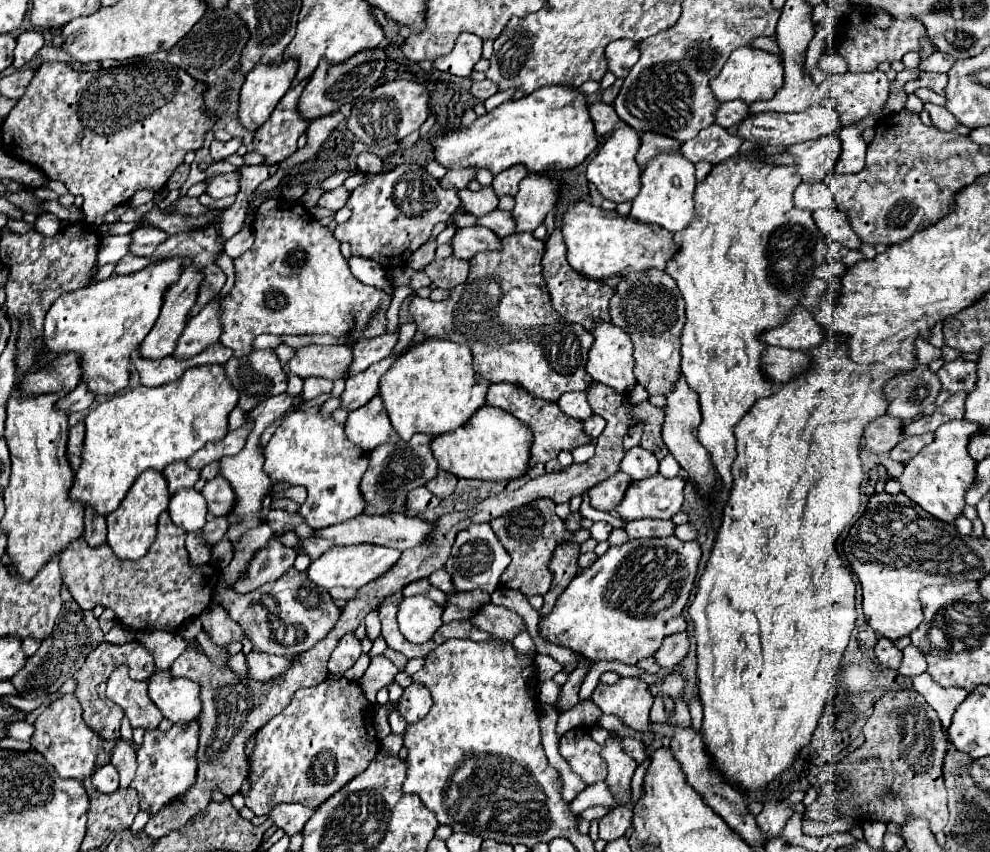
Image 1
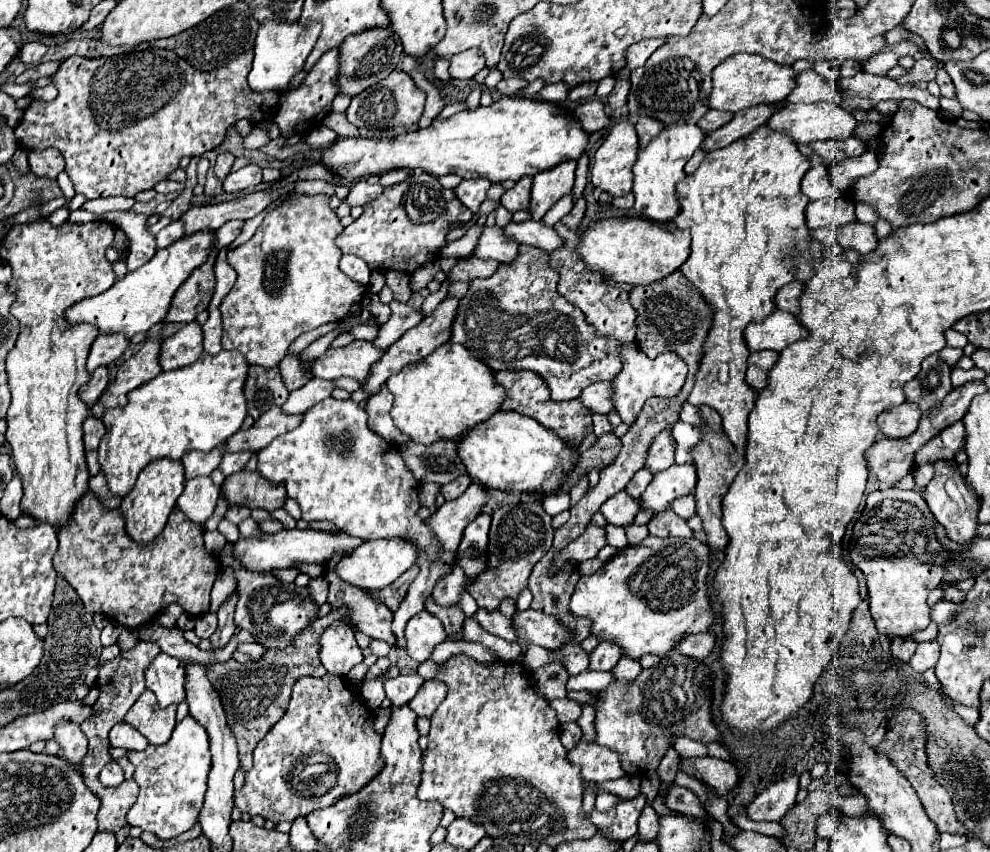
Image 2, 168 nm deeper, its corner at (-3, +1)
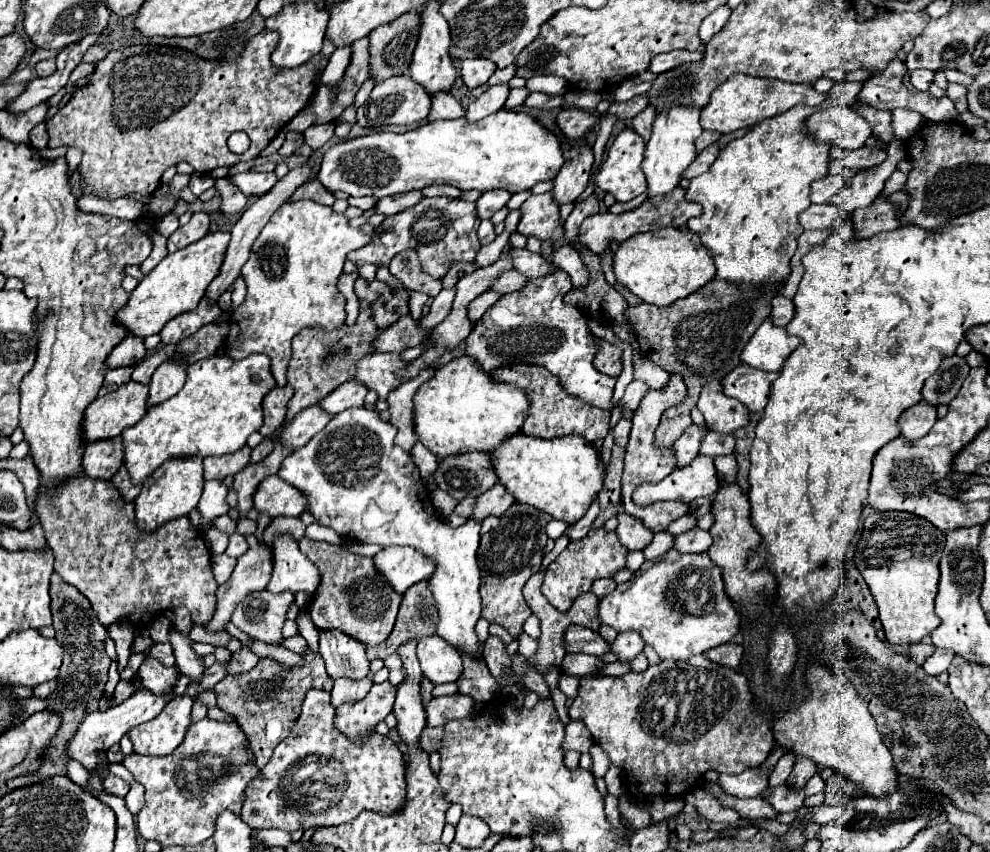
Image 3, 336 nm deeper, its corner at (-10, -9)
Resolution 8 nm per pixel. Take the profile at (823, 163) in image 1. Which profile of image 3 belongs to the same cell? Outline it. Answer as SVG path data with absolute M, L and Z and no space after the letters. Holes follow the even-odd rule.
M866 144L864 148L858 148L858 150L846 150L846 148L834 146L832 156L836 160L842 160L846 168L872 168L886 160L886 152L876 148L874 144Z

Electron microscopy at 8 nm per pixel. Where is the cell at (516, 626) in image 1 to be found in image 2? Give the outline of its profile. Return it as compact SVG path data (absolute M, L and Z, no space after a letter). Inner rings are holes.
M517 610L511 616L511 626L519 640L539 644L549 650L565 644L571 638L569 630L563 628L553 616L535 610L523 610L523 612Z

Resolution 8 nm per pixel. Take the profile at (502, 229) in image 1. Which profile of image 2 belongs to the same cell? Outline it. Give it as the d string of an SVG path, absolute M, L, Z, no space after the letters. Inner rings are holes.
M535 220L509 222L503 228L503 234L517 240L519 244L531 244L531 246L537 246L545 252L553 252L555 248L561 246L561 238L557 236L557 232L553 228L543 226L541 222L535 222Z

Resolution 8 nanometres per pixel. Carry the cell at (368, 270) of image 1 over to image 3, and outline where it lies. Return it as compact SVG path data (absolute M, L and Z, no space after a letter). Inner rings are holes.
M444 288L444 290L434 298L428 316L424 316L418 324L420 324L422 328L434 328L434 326L438 326L438 324L448 316L448 312L450 312L450 308L452 308L452 302L454 302L454 296L456 296L456 288L450 288L450 290Z

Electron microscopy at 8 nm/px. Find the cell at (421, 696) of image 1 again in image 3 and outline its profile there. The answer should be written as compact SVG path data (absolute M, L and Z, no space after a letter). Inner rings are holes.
M464 694L432 698L432 702L426 706L428 726L444 726L448 720L468 718L472 714L472 708L474 700Z

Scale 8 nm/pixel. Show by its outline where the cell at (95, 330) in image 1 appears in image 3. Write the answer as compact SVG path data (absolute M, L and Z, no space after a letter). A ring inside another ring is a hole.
M208 232L202 240L168 254L150 274L142 278L136 290L130 294L128 304L118 312L120 324L140 338L158 334L166 322L182 312L194 310L206 294L208 284L218 276L224 262L224 252L230 242L230 232Z

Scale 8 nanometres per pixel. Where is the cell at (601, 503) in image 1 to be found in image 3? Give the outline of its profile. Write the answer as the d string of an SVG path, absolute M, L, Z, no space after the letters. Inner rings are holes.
M620 512L618 522L620 524L616 528L616 534L628 550L644 550L652 542L654 534L640 520L634 520L630 514Z

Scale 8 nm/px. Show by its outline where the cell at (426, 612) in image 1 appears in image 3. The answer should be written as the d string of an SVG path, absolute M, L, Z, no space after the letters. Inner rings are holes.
M428 636L418 640L418 660L424 676L432 684L456 682L462 674L462 662L458 652L446 644L440 636Z

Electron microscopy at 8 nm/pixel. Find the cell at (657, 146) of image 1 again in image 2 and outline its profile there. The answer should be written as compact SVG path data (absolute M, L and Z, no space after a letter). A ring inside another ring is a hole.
M639 118L637 124L635 124L635 130L639 134L641 148L645 148L651 142L651 138L655 138L663 130L663 124L653 120L653 118Z

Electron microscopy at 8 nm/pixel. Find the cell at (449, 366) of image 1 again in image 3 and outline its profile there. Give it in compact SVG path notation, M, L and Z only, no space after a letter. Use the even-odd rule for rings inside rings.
M470 356L456 358L436 370L436 376L428 380L414 396L414 426L420 442L430 448L440 460L466 452L494 452L504 438L510 438L522 430L526 416L530 414L530 400L522 388L494 380L480 368Z

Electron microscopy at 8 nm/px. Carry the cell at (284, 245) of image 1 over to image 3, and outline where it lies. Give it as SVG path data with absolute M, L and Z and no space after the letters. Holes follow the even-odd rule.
M290 200L282 204L254 240L252 254L242 268L248 296L230 316L228 356L240 360L256 352L268 354L278 386L286 386L292 338L304 326L338 328L344 324L346 298L338 292L336 282L342 274L346 254L370 244L372 238L362 228L352 228L348 218L336 214L330 206L320 206L314 200Z

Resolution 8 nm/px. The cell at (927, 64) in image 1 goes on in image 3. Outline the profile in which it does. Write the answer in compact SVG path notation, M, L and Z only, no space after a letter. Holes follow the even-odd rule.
M918 68L918 70L912 70L910 72L910 84L916 88L916 90L928 90L928 86L934 82L934 72L930 70L924 70L924 68Z

